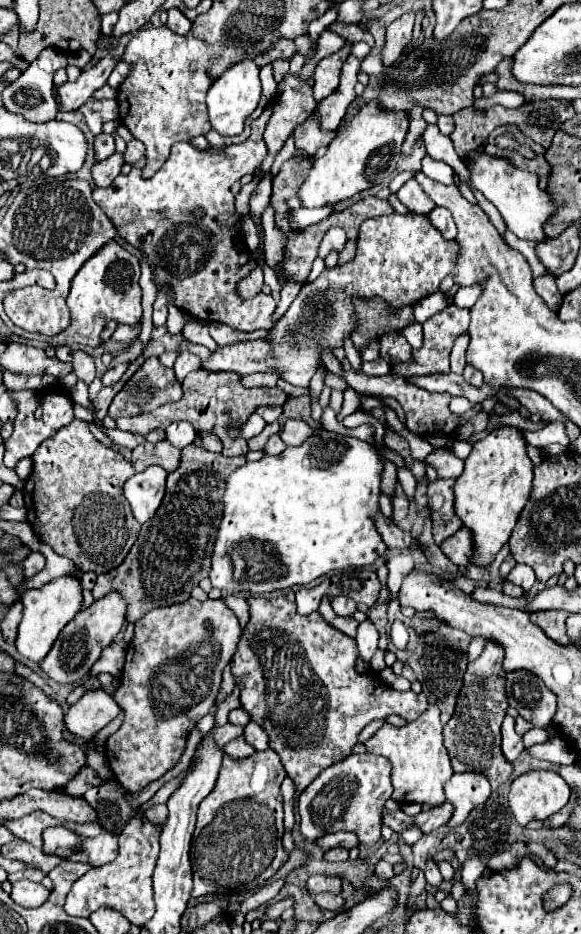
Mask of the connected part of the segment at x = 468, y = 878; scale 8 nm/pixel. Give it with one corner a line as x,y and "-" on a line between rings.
476,857
470,859
470,861
464,861
464,865
462,865
462,883
464,883
464,887
470,895
476,895
476,881
480,879
482,871
484,871
484,865
480,865
480,861

